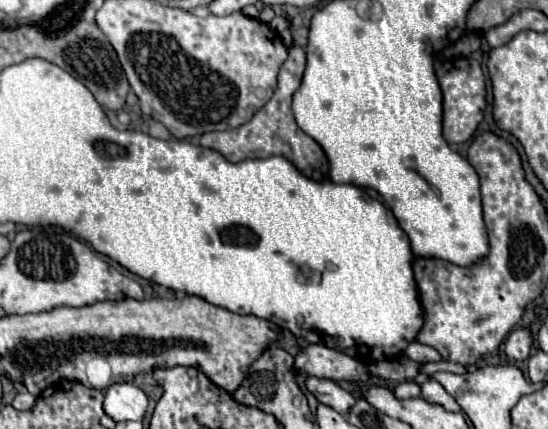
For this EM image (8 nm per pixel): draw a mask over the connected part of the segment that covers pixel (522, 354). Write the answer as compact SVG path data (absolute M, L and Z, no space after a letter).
M518 329L512 331L506 341L504 341L504 353L510 361L526 361L530 357L530 349L532 349L532 339L528 329Z

